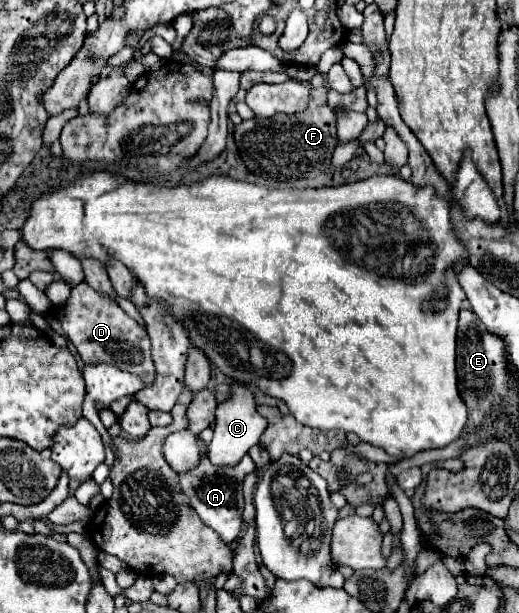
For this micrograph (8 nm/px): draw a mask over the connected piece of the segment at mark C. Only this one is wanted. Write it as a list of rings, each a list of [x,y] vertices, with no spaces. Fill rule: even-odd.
[[[232,386],[232,398],[218,404],[216,410],[216,424],[214,424],[214,438],[208,446],[208,458],[216,468],[226,468],[226,466],[236,466],[238,460],[244,458],[244,454],[248,454],[248,450],[252,446],[256,446],[260,442],[262,432],[266,430],[266,418],[262,418],[256,412],[256,404],[254,404],[254,396],[246,386]]]

